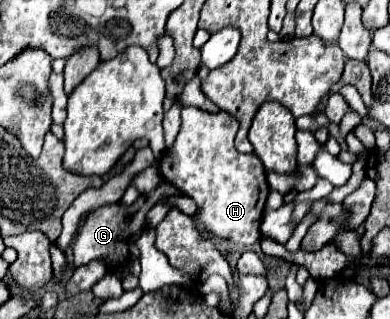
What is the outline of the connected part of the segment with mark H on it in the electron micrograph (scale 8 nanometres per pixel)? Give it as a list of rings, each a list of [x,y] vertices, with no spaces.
[[[183,108],[181,110],[181,130],[169,150],[163,152],[163,158],[159,160],[159,174],[165,178],[165,182],[173,184],[183,194],[189,194],[195,204],[197,212],[195,216],[205,226],[209,234],[221,240],[229,240],[239,246],[253,246],[261,238],[261,216],[265,208],[265,200],[269,194],[267,174],[261,166],[261,160],[255,154],[241,154],[233,146],[233,138],[237,134],[239,126],[237,120],[223,110],[217,114],[205,112],[201,108]]]

